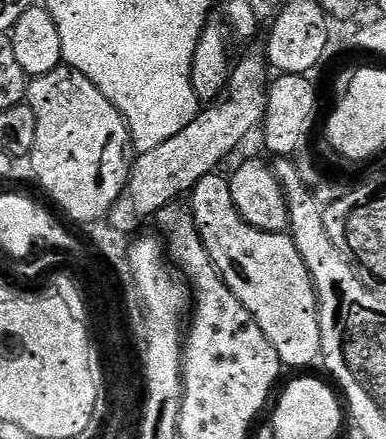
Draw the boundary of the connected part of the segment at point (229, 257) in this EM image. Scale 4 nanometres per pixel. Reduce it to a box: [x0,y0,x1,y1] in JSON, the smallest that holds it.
[188,172,322,367]

